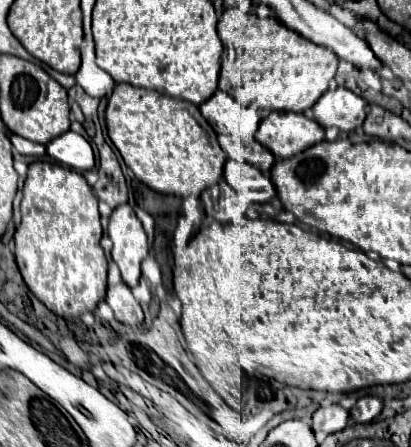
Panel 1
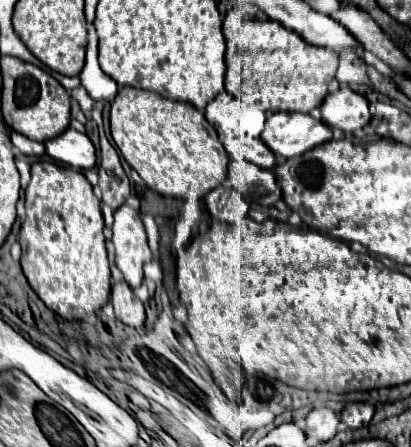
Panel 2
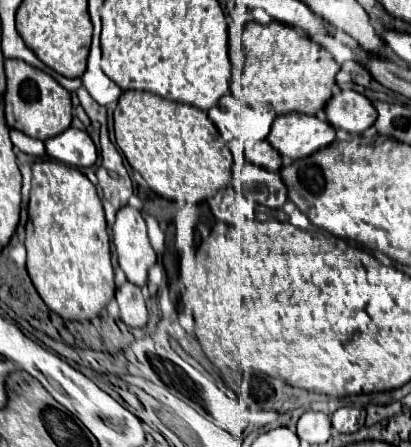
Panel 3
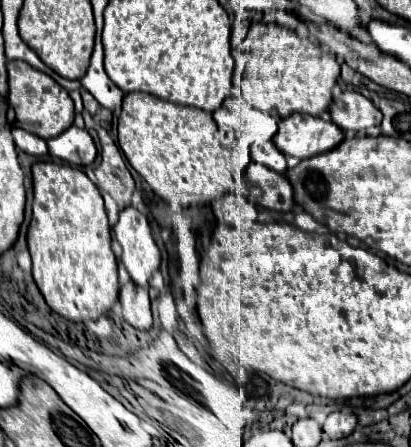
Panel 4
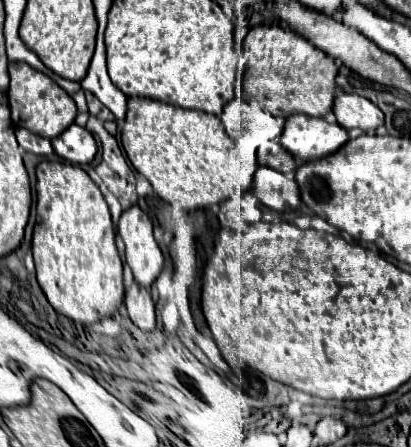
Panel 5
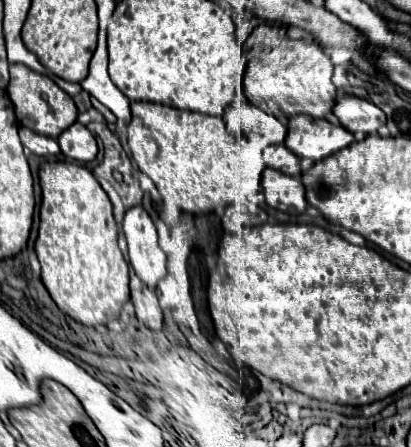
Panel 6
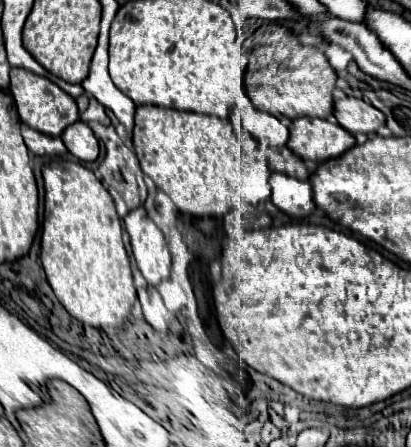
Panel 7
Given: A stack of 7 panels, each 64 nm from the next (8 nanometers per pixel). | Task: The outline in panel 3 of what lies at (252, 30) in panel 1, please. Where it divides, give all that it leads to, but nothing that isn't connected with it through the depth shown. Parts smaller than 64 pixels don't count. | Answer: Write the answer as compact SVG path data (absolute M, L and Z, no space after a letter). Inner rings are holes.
M272 22L268 26L254 26L254 32L248 32L250 38L244 40L242 34L242 50L246 54L246 64L240 74L240 88L244 100L256 108L272 108L276 114L300 112L300 114L316 114L322 110L332 96L334 76L340 70L332 54L320 44L312 42L306 36L300 36L296 28L288 28L288 24Z

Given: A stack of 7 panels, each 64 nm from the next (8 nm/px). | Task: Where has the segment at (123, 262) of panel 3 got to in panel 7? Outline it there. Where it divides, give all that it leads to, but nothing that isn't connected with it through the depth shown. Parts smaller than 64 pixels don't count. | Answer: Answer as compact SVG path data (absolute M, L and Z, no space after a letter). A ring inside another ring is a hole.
M144 208L132 210L124 218L124 226L130 234L132 254L142 276L152 286L158 286L160 282L168 280L172 270L172 254L168 250L164 232L148 218Z

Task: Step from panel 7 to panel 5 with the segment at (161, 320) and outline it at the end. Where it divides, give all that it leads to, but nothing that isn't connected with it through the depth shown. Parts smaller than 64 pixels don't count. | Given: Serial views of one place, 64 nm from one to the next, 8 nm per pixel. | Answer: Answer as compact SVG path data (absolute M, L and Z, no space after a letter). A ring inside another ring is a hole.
M134 282L132 286L126 288L124 302L128 308L128 316L138 328L148 332L156 328L156 304L152 300L152 294L146 288Z

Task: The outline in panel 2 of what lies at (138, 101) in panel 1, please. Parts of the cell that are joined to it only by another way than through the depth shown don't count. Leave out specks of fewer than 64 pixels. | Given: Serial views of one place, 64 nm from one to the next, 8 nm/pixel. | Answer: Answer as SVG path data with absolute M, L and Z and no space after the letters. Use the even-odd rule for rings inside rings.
M124 86L112 102L110 132L124 160L154 192L172 198L204 198L228 178L230 154L206 116L188 102L174 102L156 92Z

